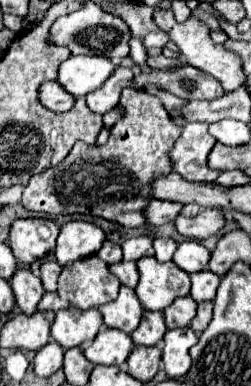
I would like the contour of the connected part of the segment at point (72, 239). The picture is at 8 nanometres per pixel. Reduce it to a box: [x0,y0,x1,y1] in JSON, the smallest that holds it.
[55,220,105,266]

